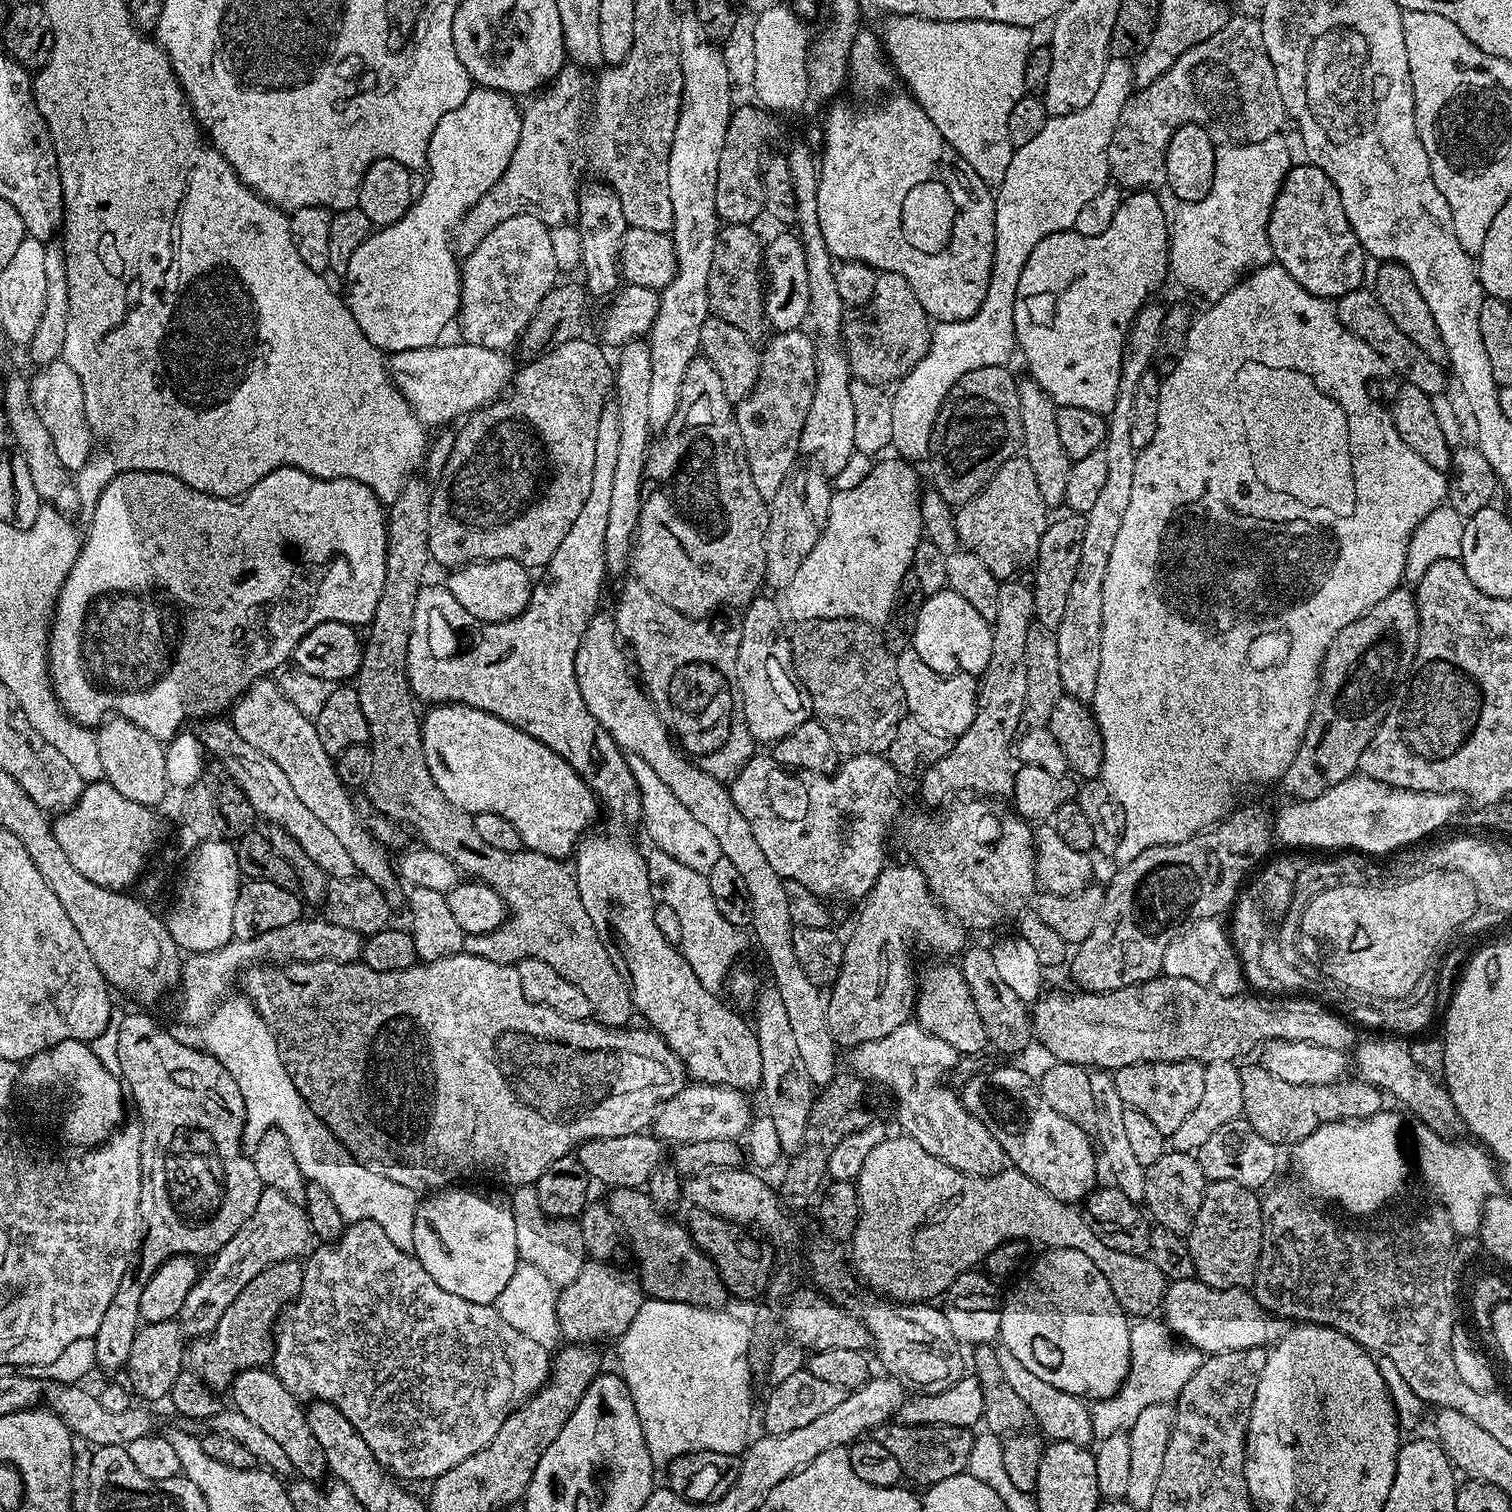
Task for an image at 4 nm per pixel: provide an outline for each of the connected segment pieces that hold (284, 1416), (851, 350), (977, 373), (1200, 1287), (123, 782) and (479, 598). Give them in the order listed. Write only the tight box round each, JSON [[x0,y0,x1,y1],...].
[[230,1367,328,1482],[842,287,932,388],[932,366,1022,506],[1162,1278,1286,1354],[96,718,170,809],[446,558,534,624]]

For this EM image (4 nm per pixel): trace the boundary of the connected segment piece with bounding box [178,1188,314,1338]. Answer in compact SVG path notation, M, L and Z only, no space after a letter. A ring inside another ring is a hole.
M264 1188L258 1198L258 1206L254 1206L254 1214L250 1214L250 1218L242 1222L242 1230L238 1230L238 1234L234 1234L234 1238L230 1238L230 1242L211 1257L209 1264L212 1265L201 1271L200 1279L192 1285L190 1294L186 1294L186 1302L182 1302L178 1317L181 1333L188 1338L210 1335L222 1314L226 1314L226 1306L242 1294L242 1286L246 1286L246 1282L258 1278L262 1270L278 1262L300 1260L309 1251L308 1243L313 1243L313 1240L303 1207L286 1198L286 1194L278 1194L278 1190Z

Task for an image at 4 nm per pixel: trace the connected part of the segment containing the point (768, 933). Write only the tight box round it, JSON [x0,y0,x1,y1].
[574,614,838,1085]

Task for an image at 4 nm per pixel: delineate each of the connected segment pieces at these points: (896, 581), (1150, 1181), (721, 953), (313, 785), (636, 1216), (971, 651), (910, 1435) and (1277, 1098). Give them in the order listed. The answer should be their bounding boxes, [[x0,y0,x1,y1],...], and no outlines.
[[782,458,924,626],[1142,1150,1210,1234],[647,848,746,991],[230,679,398,890],[606,1188,730,1309],[912,589,992,676],[870,1422,973,1486],[1240,1063,1385,1146]]

